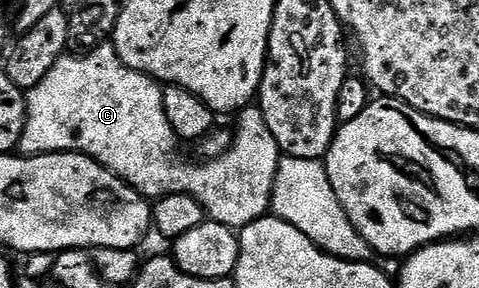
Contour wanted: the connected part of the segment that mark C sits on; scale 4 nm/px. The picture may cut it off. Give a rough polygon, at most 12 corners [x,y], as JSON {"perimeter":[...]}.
{"perimeter":[[112,45],[67,53],[26,95],[17,150],[76,151],[157,201],[241,229],[280,152],[260,108],[186,163],[163,88]]}

